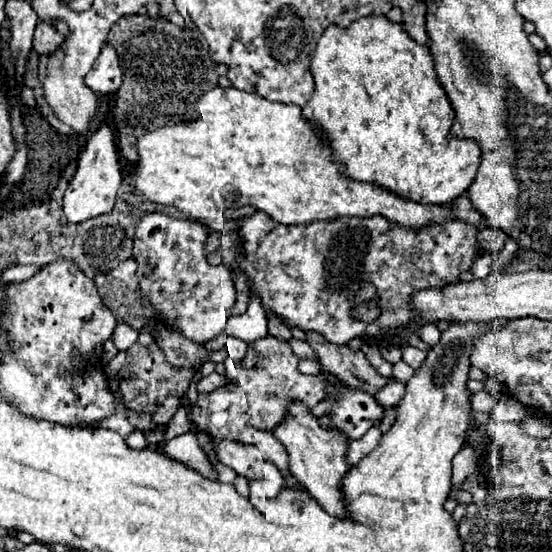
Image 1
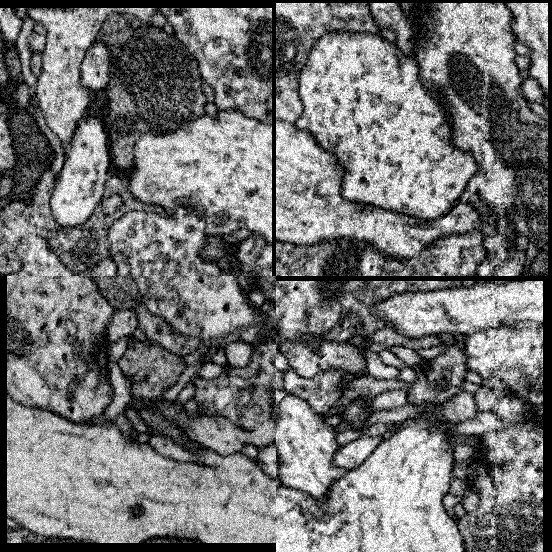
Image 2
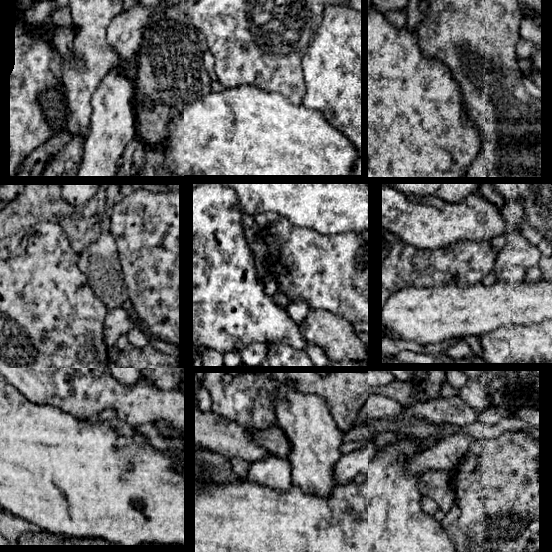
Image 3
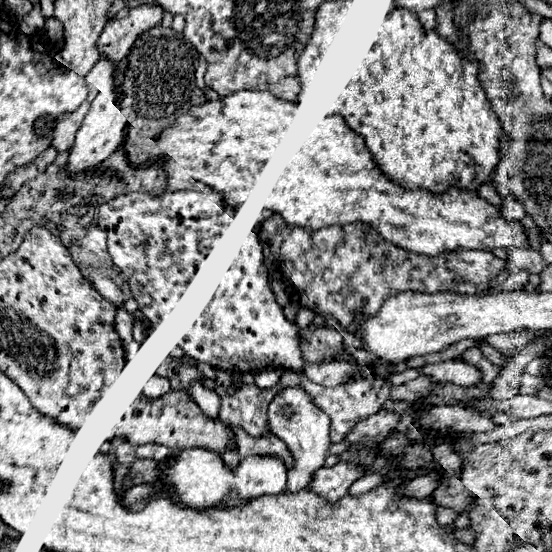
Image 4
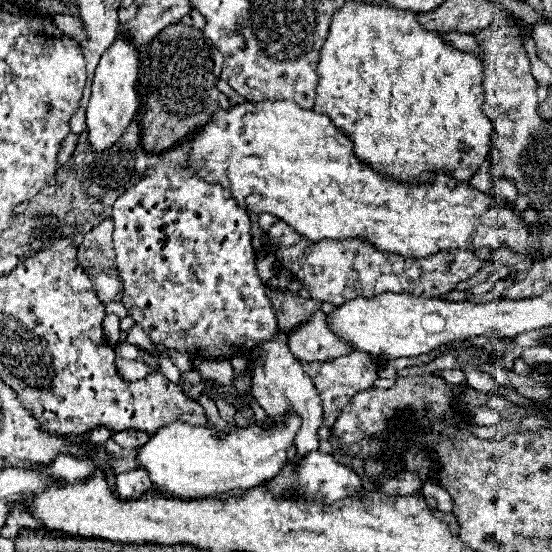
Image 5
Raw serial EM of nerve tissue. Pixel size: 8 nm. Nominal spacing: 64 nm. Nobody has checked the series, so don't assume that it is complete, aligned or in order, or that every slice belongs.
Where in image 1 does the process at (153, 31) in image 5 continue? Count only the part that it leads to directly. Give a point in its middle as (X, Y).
(105, 78)

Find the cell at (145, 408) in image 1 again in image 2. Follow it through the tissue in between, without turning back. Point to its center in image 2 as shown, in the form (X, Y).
(152, 370)

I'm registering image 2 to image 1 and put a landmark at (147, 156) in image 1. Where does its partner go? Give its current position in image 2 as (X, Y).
(133, 162)

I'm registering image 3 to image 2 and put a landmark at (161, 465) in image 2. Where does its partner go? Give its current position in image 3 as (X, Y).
(163, 459)

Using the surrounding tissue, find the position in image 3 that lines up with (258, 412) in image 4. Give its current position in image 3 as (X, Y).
(256, 400)

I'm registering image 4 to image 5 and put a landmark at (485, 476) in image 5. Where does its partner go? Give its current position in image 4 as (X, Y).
(484, 474)

